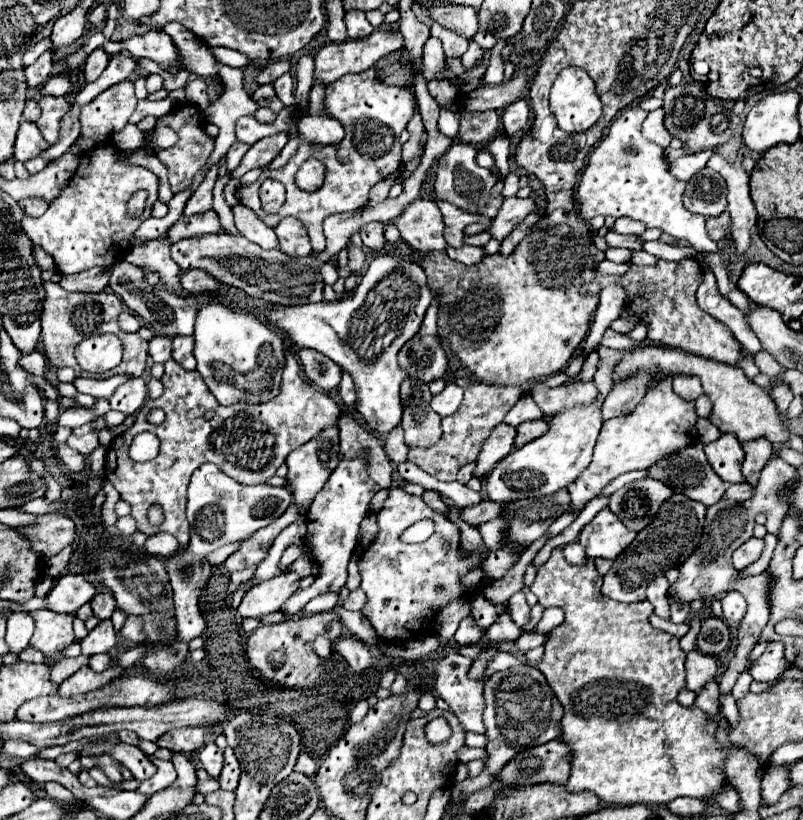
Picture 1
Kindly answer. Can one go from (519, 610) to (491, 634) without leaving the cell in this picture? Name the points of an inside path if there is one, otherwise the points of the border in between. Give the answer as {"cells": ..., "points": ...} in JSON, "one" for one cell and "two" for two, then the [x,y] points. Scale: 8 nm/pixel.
{"cells":"two","points":[[506,612],[509,614],[509,619],[512,619],[512,622],[516,624],[517,627],[521,628]]}

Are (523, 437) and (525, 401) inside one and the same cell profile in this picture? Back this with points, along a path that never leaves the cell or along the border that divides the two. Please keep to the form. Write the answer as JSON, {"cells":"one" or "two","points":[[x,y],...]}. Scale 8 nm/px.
{"cells":"two","points":[[516,427],[522,424],[522,422],[545,419]]}

